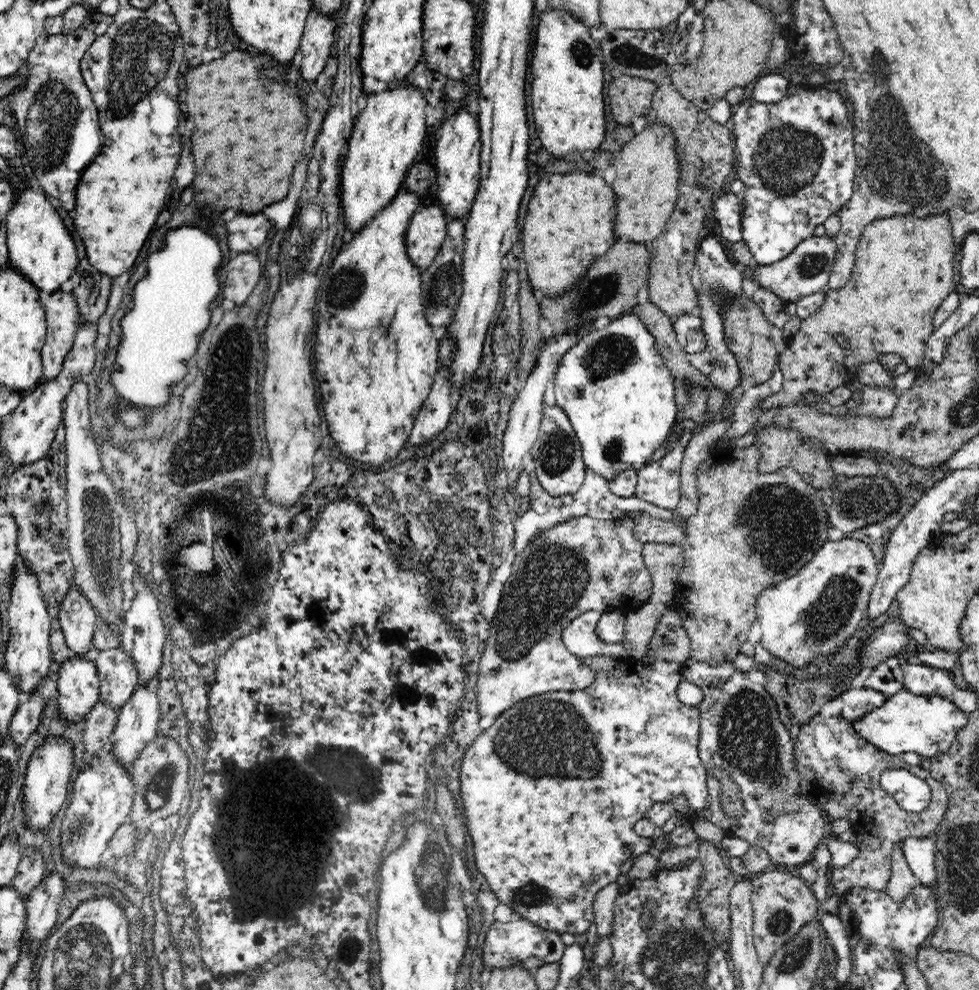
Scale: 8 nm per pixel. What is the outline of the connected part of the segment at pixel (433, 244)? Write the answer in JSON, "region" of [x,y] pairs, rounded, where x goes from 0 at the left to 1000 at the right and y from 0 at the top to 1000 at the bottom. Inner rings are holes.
{"region":[[[447,206],[426,210],[421,216],[413,236],[414,253],[431,274],[447,259],[456,232],[455,214]]]}

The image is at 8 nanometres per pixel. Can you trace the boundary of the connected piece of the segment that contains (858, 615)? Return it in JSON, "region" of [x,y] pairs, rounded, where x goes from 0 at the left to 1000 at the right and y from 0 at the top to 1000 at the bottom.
{"region":[[[865,541],[861,545],[856,545],[855,547],[848,545],[843,547],[827,568],[821,570],[821,573],[817,574],[817,576],[813,578],[809,584],[804,584],[790,590],[787,594],[782,594],[782,596],[774,602],[774,606],[772,606],[772,610],[770,610],[772,611],[770,616],[773,620],[772,624],[774,624],[777,629],[778,644],[776,645],[776,649],[779,655],[794,663],[794,665],[797,665],[799,669],[805,670],[805,673],[809,673],[810,677],[825,673],[827,669],[834,669],[834,665],[836,664],[842,663],[842,665],[844,665],[844,663],[848,663],[849,661],[852,661],[852,659],[856,659],[856,654],[863,652],[871,642],[873,637],[877,636],[878,632],[883,629],[883,625],[886,622],[891,594],[893,594],[898,580],[897,572],[898,568],[891,559],[890,554],[883,547],[878,547]]]}

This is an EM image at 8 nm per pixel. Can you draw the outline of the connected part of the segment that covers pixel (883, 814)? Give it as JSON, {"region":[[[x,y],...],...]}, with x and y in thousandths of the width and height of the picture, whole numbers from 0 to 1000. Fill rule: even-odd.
{"region":[[[838,720],[830,722],[822,730],[818,738],[810,747],[811,775],[818,786],[816,802],[824,804],[840,818],[846,829],[859,825],[868,825],[872,836],[882,843],[883,852],[876,854],[874,867],[862,877],[848,877],[846,881],[849,901],[857,905],[862,904],[868,897],[888,897],[889,899],[904,899],[910,885],[911,861],[913,855],[922,846],[950,844],[955,841],[957,834],[963,827],[968,814],[968,801],[964,793],[952,786],[950,780],[940,774],[932,774],[923,770],[918,763],[912,763],[899,756],[895,756],[889,748],[878,744],[870,734],[870,728],[862,724],[848,723],[842,725]],[[922,777],[946,789],[951,796],[951,812],[940,820],[930,820],[920,815],[911,803],[908,803],[899,792],[900,783],[905,778]]]}

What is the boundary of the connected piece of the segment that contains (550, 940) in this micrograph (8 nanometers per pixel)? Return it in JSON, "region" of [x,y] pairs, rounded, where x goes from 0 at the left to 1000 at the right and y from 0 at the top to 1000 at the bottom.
{"region":[[[525,925],[517,932],[506,929],[499,933],[493,957],[493,976],[501,975],[517,980],[527,973],[533,973],[545,984],[557,974],[571,972],[579,957],[574,951],[573,942],[556,939],[533,925]]]}

